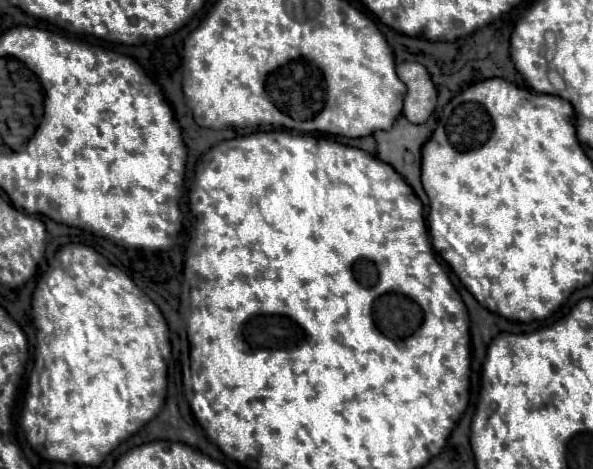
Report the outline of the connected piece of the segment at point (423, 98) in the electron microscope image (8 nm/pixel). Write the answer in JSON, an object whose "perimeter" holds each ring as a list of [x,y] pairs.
{"perimeter":[[[406,61],[396,65],[396,73],[406,85],[404,117],[410,123],[424,123],[436,107],[436,87],[430,81],[426,67]]]}

